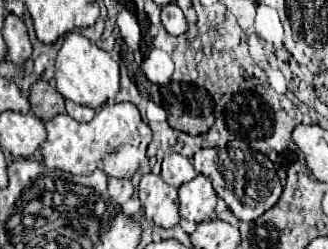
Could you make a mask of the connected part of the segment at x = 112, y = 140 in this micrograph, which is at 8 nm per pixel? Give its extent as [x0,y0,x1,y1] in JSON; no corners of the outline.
[41,103,151,177]

